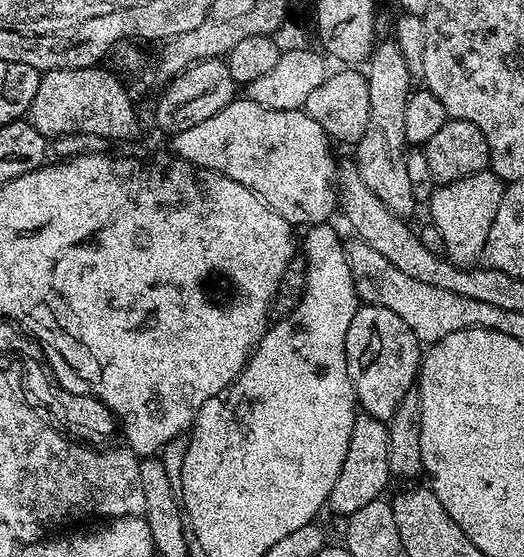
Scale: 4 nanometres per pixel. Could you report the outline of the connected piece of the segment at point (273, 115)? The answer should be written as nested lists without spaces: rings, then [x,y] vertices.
[[[247,96],[233,98],[222,112],[214,112],[210,120],[186,128],[186,132],[171,135],[171,153],[184,158],[192,166],[201,166],[224,174],[230,180],[238,180],[250,192],[254,192],[278,216],[289,222],[294,228],[307,228],[324,224],[338,210],[338,191],[336,189],[337,159],[332,159],[332,146],[328,133],[310,115],[298,110],[275,110],[262,108],[262,104],[252,102]]]

